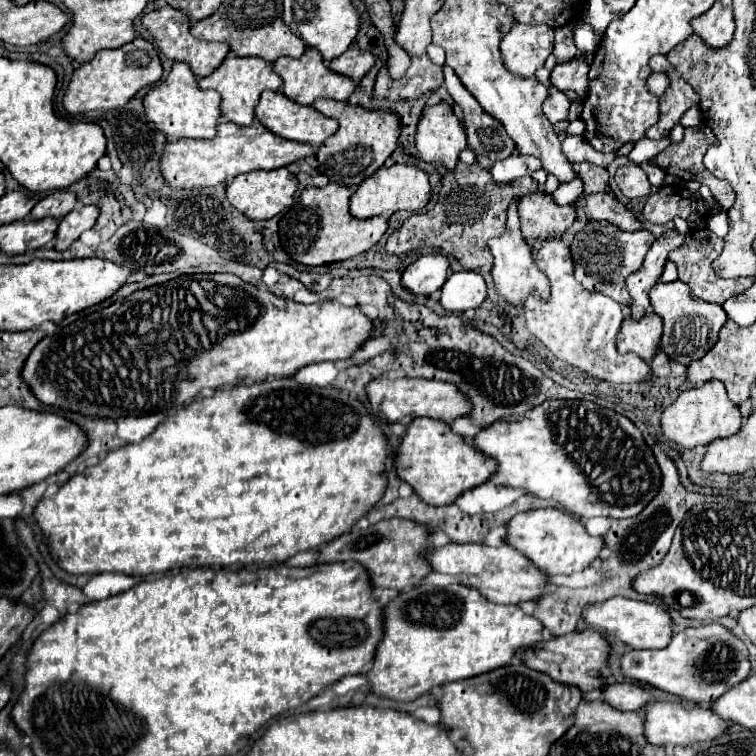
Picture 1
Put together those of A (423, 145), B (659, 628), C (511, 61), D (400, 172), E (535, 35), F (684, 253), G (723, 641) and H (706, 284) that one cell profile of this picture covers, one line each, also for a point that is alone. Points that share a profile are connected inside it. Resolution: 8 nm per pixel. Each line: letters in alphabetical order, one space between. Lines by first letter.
A
B
C E
D
F H
G

